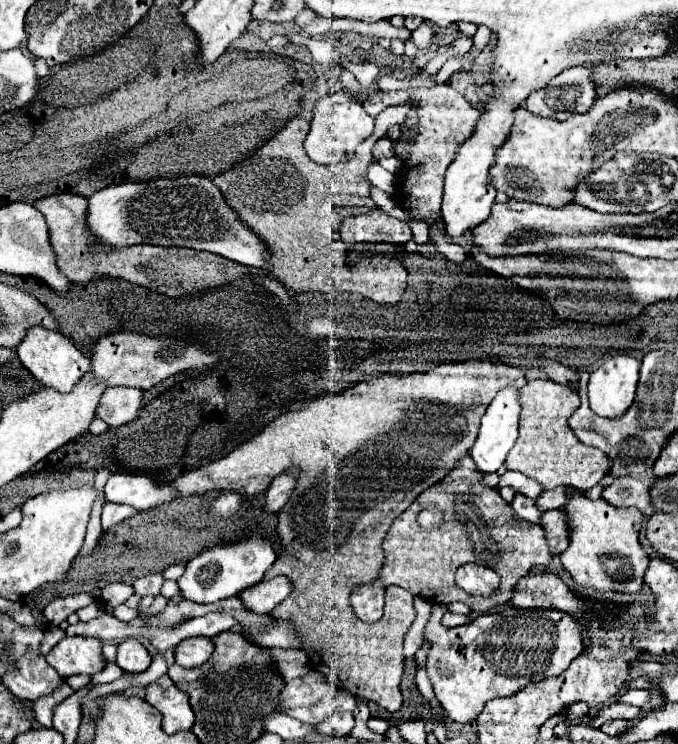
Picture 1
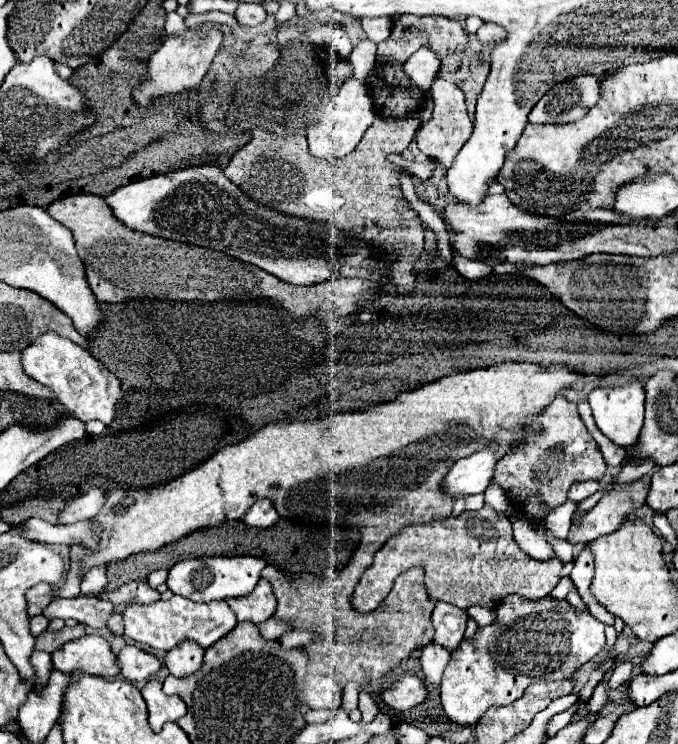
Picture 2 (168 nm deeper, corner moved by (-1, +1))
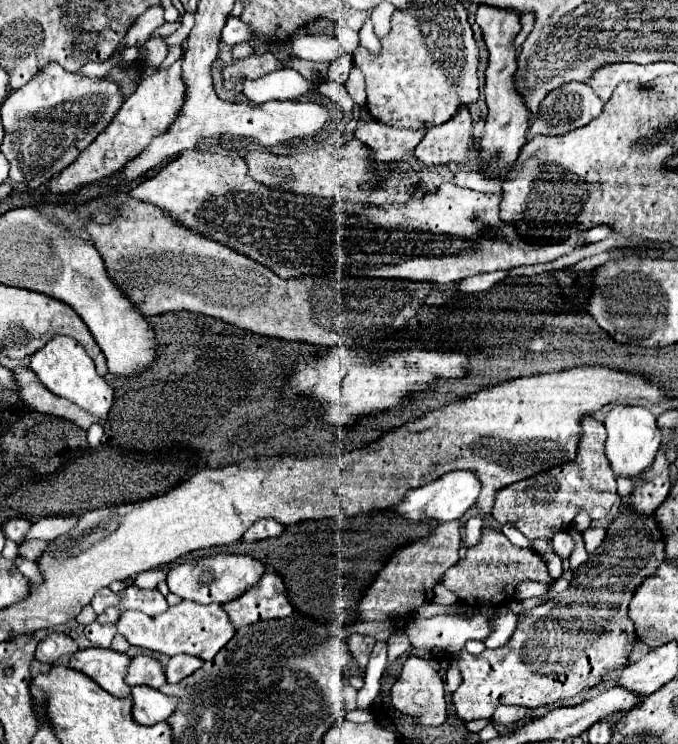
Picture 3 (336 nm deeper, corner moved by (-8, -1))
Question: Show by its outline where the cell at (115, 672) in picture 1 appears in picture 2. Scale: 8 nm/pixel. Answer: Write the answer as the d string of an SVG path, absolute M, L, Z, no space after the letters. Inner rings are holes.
M35 650L33 656L31 656L31 664L33 664L35 672L37 672L37 678L39 678L41 686L45 686L45 682L49 678L49 672L51 672L51 654Z

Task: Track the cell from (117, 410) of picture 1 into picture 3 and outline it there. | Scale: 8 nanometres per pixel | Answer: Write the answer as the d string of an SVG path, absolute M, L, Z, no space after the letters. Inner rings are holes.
M56 336L46 346L42 346L38 352L32 354L30 368L36 372L40 382L52 392L58 394L76 406L84 408L92 416L100 418L102 422L108 418L108 412L114 402L114 388L108 384L104 376L100 376L94 368L92 358L86 354L86 350L70 336Z

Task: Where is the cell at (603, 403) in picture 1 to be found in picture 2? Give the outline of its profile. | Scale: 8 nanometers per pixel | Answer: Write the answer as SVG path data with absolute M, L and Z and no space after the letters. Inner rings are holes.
M631 382L623 388L595 388L589 394L589 406L593 410L593 418L597 422L597 428L615 444L621 448L637 444L639 432L643 428L643 414L645 414L645 392L641 390L639 382Z

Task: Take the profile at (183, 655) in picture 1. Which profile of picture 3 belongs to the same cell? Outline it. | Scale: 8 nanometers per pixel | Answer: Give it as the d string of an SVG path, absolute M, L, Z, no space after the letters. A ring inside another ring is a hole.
M178 654L178 656L172 656L170 662L166 664L166 676L168 676L168 682L180 682L184 680L186 676L194 674L196 670L200 670L204 664L202 658L192 658L190 654Z

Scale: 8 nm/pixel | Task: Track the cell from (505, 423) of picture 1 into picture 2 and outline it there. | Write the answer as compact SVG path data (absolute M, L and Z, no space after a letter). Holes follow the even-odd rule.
M493 442L485 450L457 460L441 480L441 492L449 498L467 498L471 494L485 492L497 464L497 448L497 442Z

